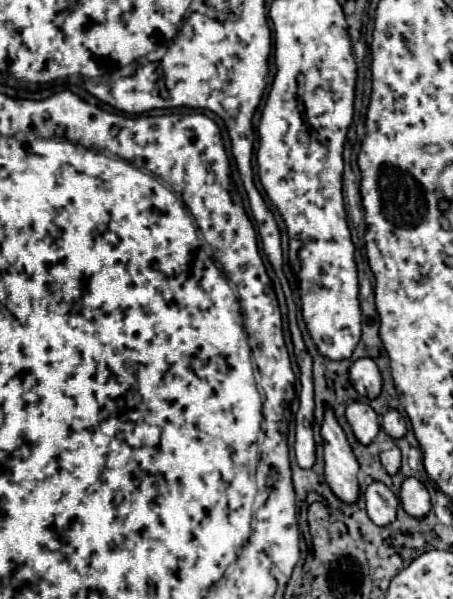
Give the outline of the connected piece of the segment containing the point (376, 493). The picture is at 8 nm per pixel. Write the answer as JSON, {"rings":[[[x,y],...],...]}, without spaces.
{"rings":[[[373,482],[367,488],[365,502],[367,502],[367,514],[373,524],[387,526],[397,518],[399,498],[383,482]]]}

